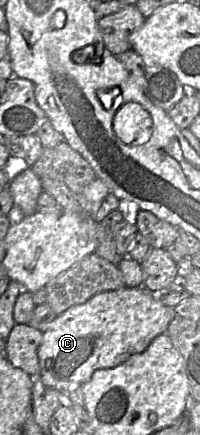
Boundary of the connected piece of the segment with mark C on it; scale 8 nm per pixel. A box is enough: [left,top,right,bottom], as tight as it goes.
[34,286,174,395]

